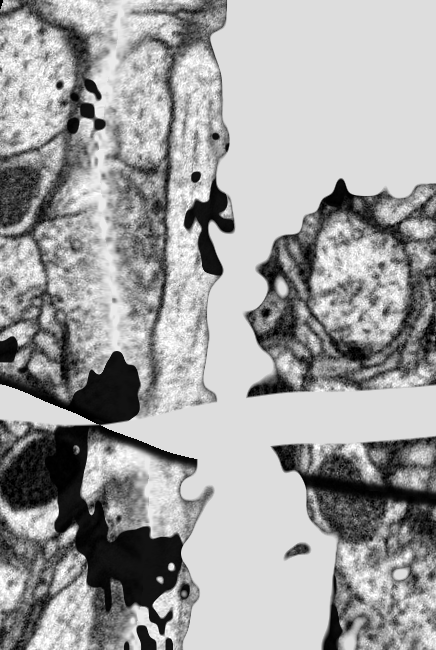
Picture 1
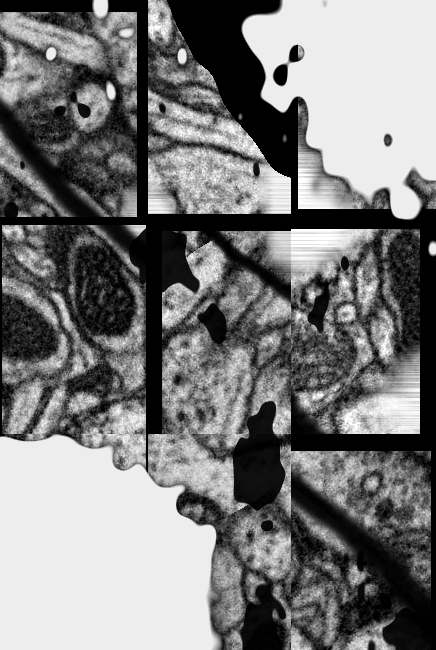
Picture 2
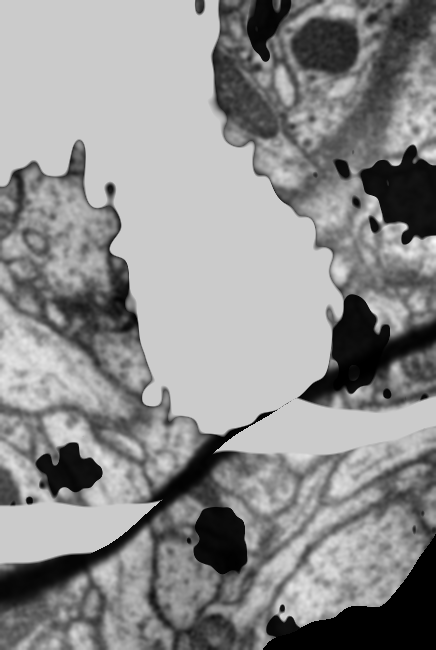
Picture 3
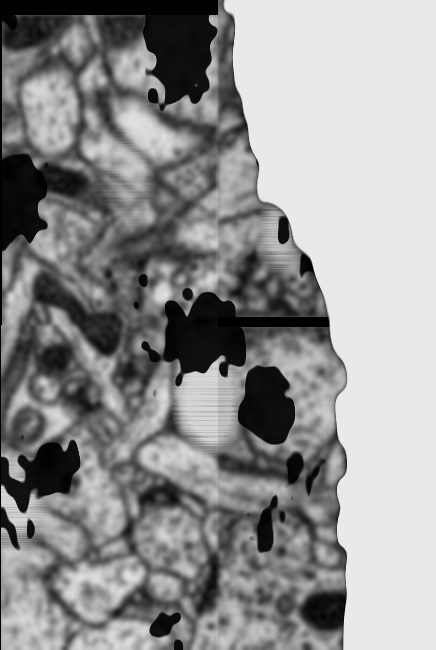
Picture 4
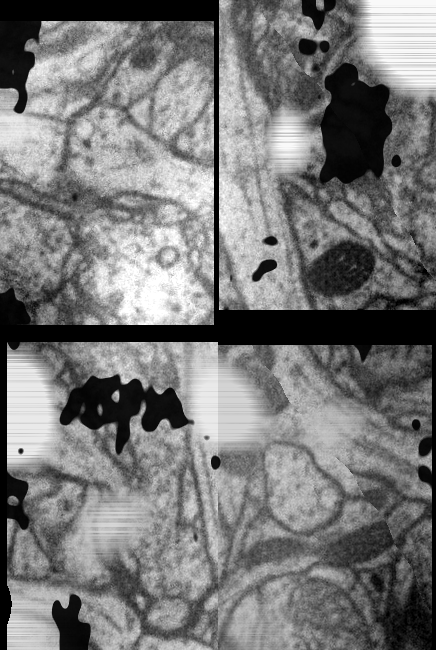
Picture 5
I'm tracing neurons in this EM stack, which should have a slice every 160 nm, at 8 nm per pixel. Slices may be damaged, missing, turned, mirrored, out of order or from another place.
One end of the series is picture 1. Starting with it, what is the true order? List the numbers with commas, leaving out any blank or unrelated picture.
1, 2, 5, 3, 4

